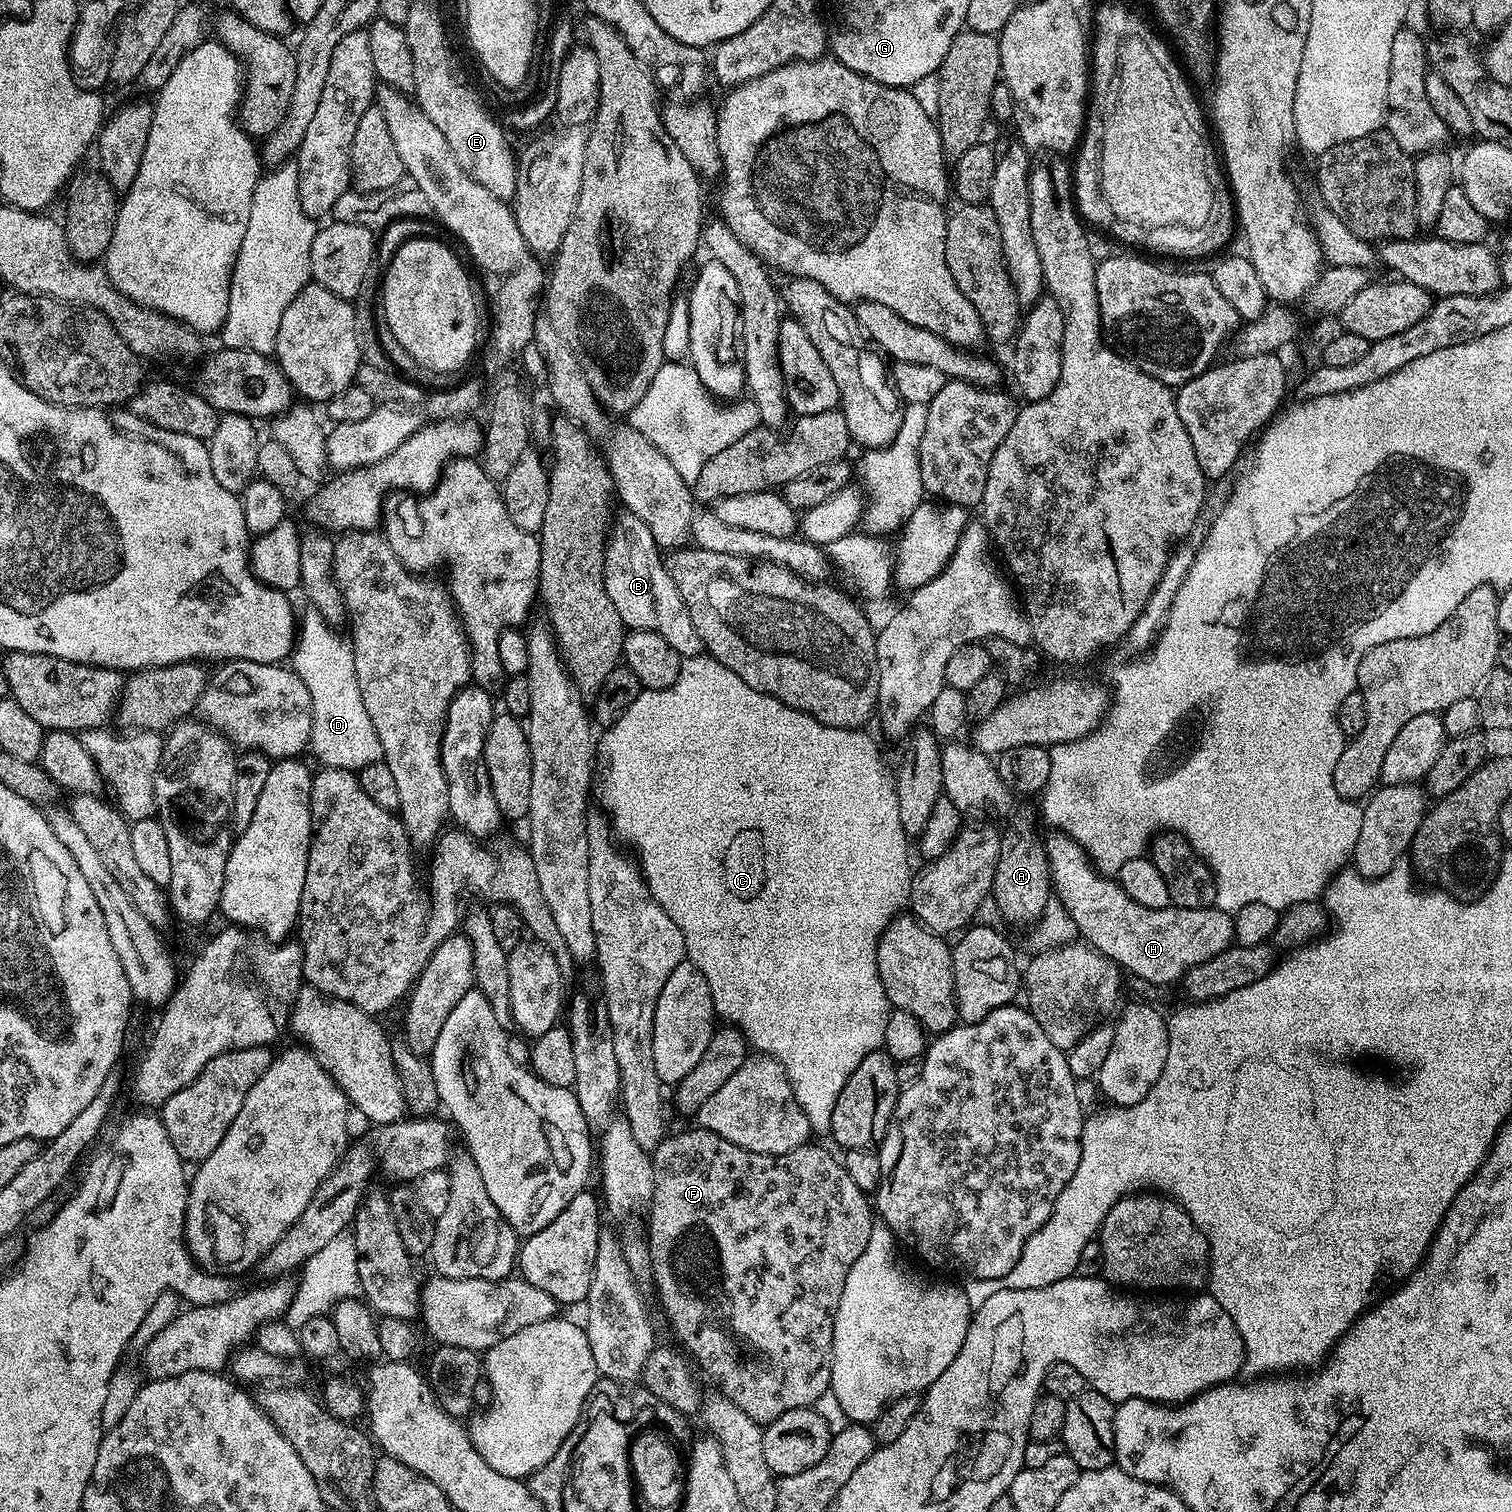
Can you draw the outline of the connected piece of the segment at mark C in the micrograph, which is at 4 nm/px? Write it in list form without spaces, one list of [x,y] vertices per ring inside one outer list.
[[[707,654],[687,657],[680,665],[680,673],[674,686],[670,686],[666,690],[650,690],[649,688],[641,690],[638,698],[634,698],[634,702],[630,702],[628,709],[612,724],[607,725],[603,732],[604,737],[599,737],[598,740],[598,790],[600,786],[600,800],[604,803],[605,808],[603,811],[610,817],[613,833],[621,841],[624,839],[626,843],[640,848],[638,863],[641,872],[644,873],[644,881],[652,891],[654,899],[662,906],[662,910],[666,910],[666,914],[670,914],[670,918],[674,918],[674,926],[678,926],[678,930],[682,930],[687,963],[698,966],[698,970],[702,970],[702,978],[706,978],[706,986],[710,986],[710,998],[716,1007],[717,1017],[739,1030],[757,1053],[773,1056],[787,1070],[790,1086],[794,1090],[794,1098],[798,1102],[798,1106],[802,1106],[813,1133],[827,1133],[830,1126],[830,1114],[834,1114],[834,1102],[838,1102],[838,1094],[842,1094],[842,1086],[846,1086],[846,1078],[850,1078],[850,1074],[854,1074],[854,1070],[858,1070],[858,1062],[862,1062],[862,1058],[866,1058],[866,1054],[881,1051],[890,1005],[886,990],[882,986],[882,978],[878,974],[878,962],[876,961],[878,946],[876,943],[880,941],[880,936],[888,928],[890,921],[901,915],[902,908],[896,904],[907,905],[909,903],[908,890],[912,887],[913,873],[904,869],[904,855],[908,852],[910,837],[902,830],[902,818],[898,818],[896,781],[890,768],[888,772],[883,758],[880,757],[880,748],[876,745],[875,738],[868,733],[868,730],[826,726],[815,720],[810,714],[806,714],[802,710],[794,710],[778,698],[762,694],[758,690],[746,686],[746,682],[742,682],[742,678],[738,678],[738,674],[734,674],[734,670],[722,666],[722,662],[718,662]]]

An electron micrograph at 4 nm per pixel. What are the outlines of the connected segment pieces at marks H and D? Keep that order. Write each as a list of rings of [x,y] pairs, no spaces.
[[[1053,831],[1051,835],[1043,845],[1055,899],[1070,914],[1077,933],[1127,975],[1129,972],[1129,977],[1157,986],[1172,984],[1175,980],[1177,983],[1194,966],[1210,962],[1214,954],[1233,947],[1236,939],[1233,913],[1215,906],[1202,910],[1142,906],[1134,902],[1115,879],[1097,872],[1087,851],[1077,841],[1063,832]]]
[[[308,610],[298,620],[298,635],[290,657],[293,672],[306,682],[312,703],[313,752],[326,768],[346,769],[358,772],[370,762],[384,759],[382,742],[378,742],[378,730],[366,714],[362,702],[362,690],[358,690],[358,678],[354,674],[354,654],[351,647],[339,636],[337,629],[314,610]]]

